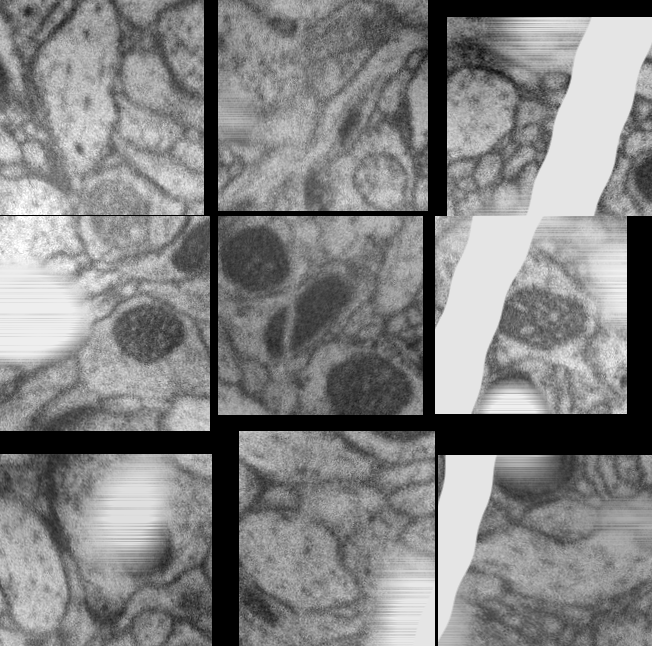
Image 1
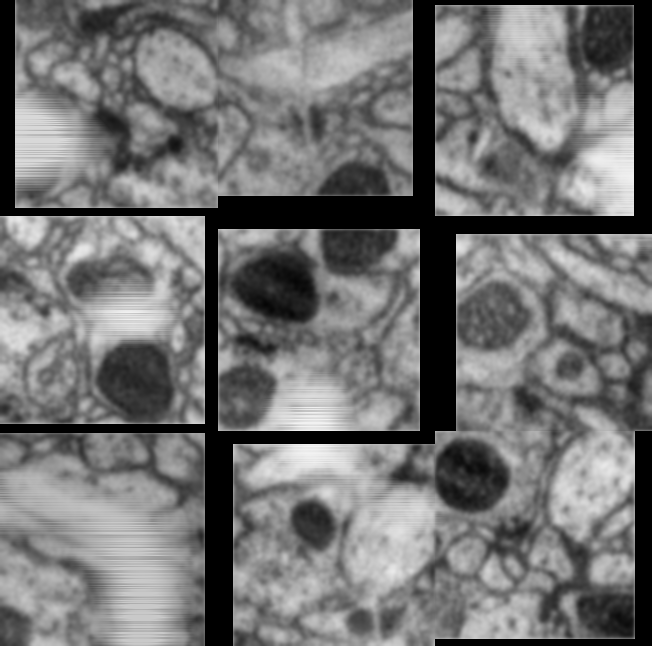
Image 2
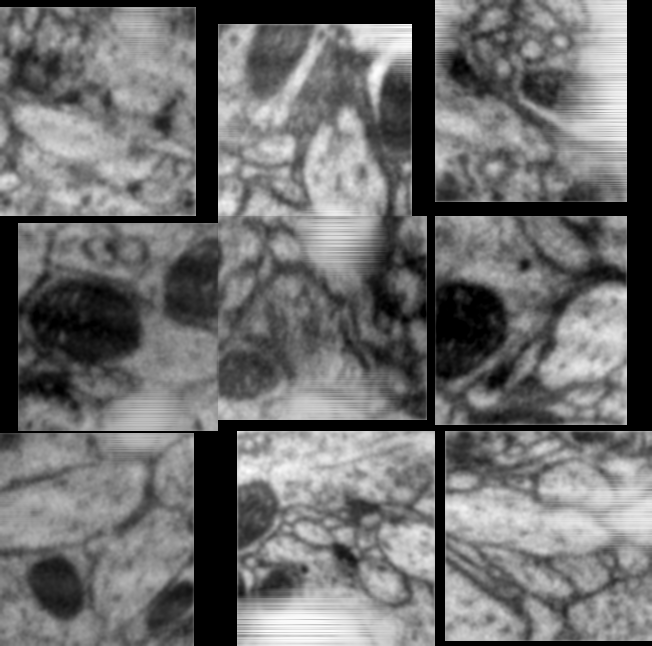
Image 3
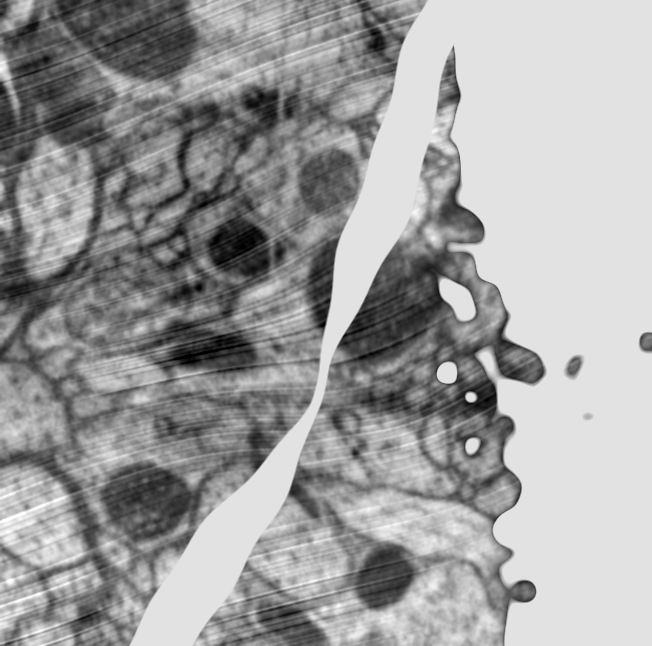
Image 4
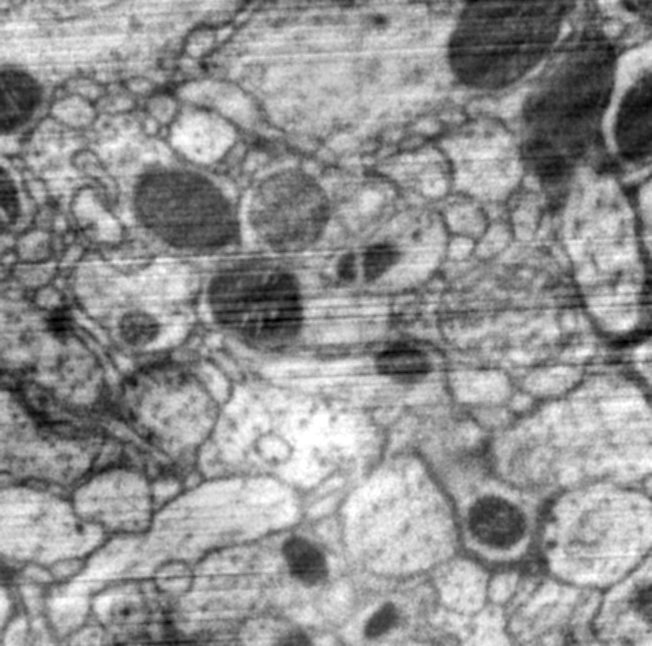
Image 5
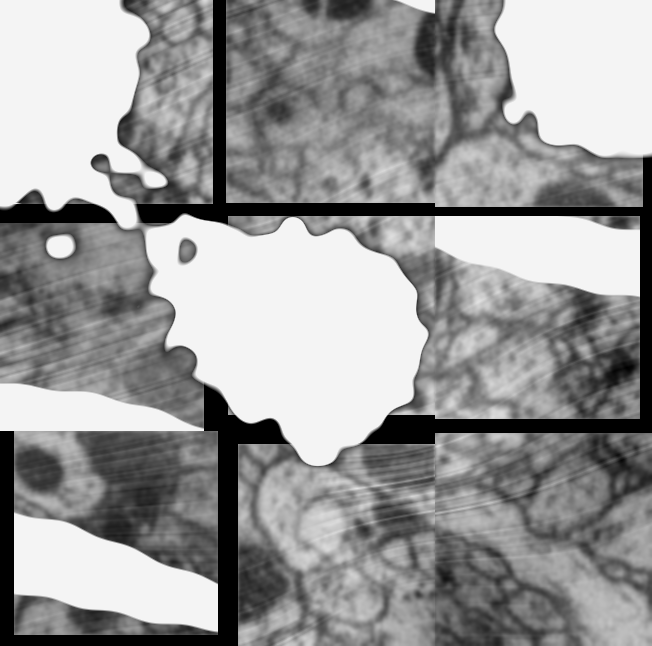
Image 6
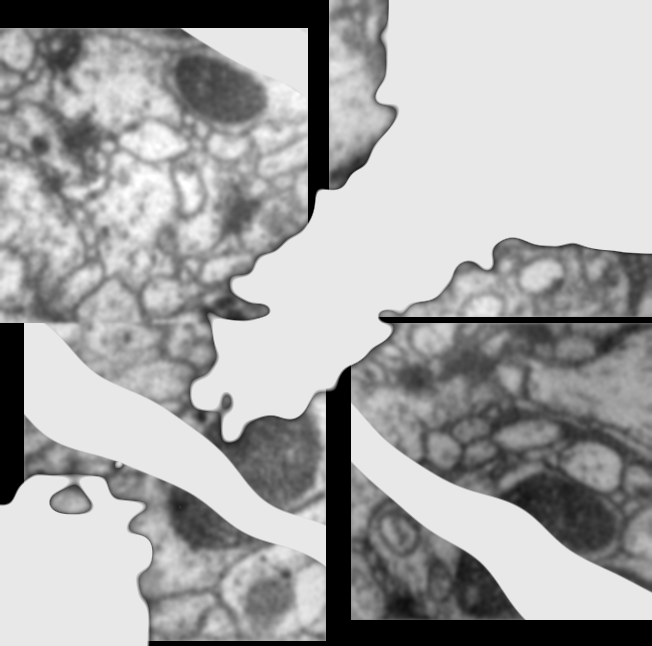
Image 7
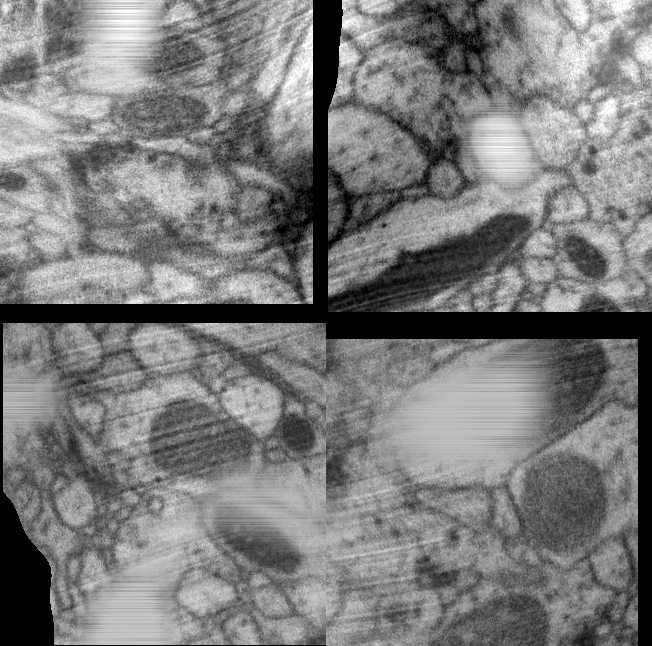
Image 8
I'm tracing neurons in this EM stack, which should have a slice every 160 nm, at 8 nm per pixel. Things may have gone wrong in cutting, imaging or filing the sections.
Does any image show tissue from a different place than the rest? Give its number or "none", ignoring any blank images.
none

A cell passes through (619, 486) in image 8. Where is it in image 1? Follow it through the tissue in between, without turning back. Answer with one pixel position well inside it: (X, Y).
(20, 550)

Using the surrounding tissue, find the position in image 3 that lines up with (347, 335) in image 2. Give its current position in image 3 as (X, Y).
(182, 394)

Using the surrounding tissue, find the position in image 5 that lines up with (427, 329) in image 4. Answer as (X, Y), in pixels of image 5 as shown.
(233, 326)

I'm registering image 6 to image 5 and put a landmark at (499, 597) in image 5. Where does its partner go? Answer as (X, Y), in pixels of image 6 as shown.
(389, 573)

